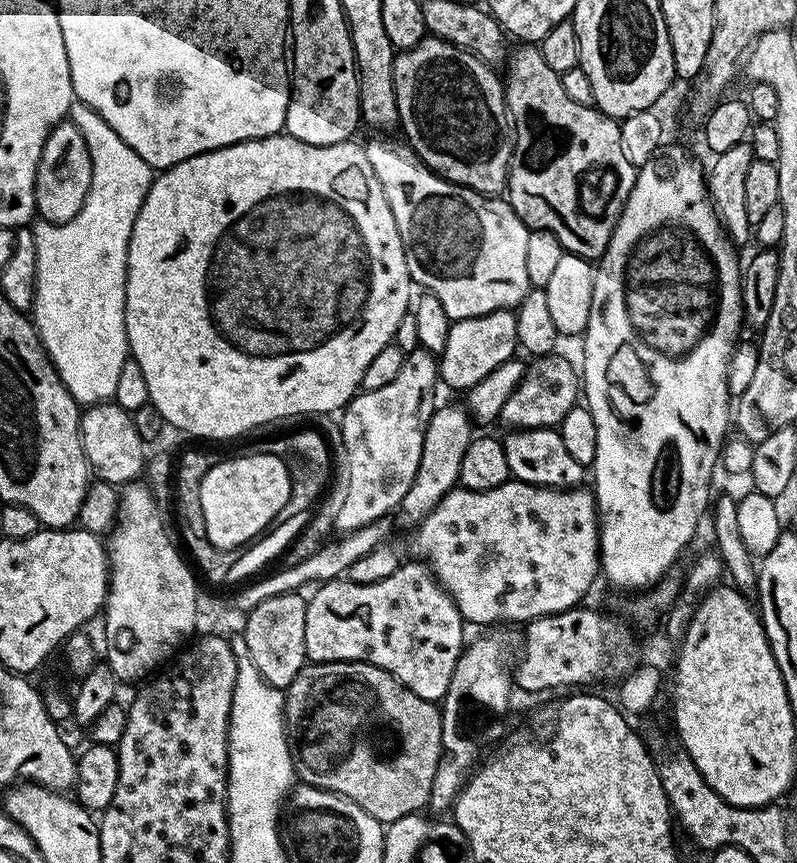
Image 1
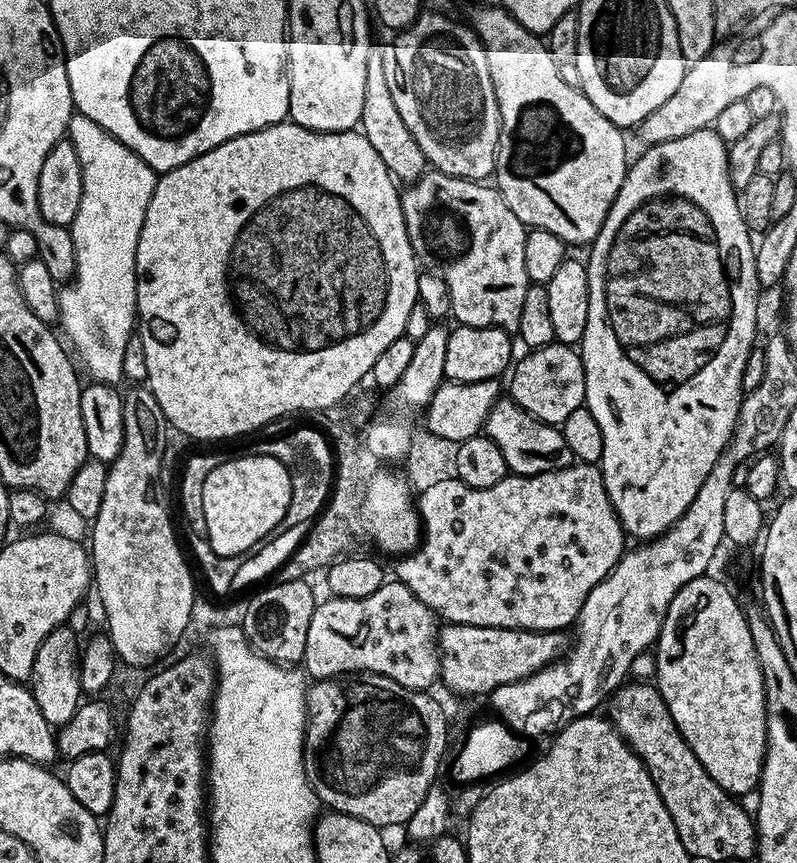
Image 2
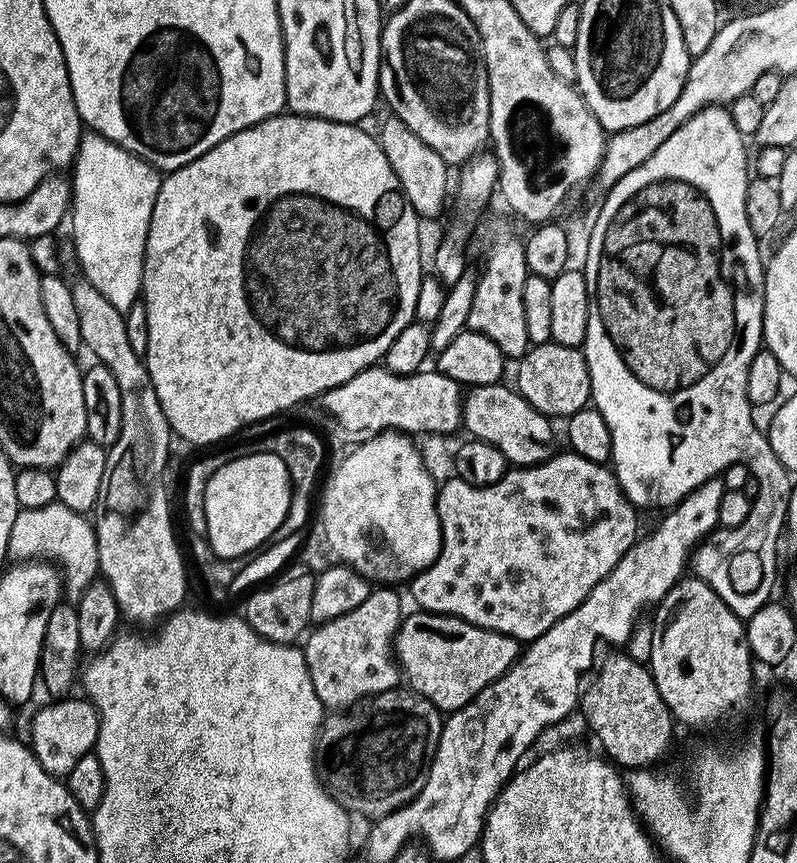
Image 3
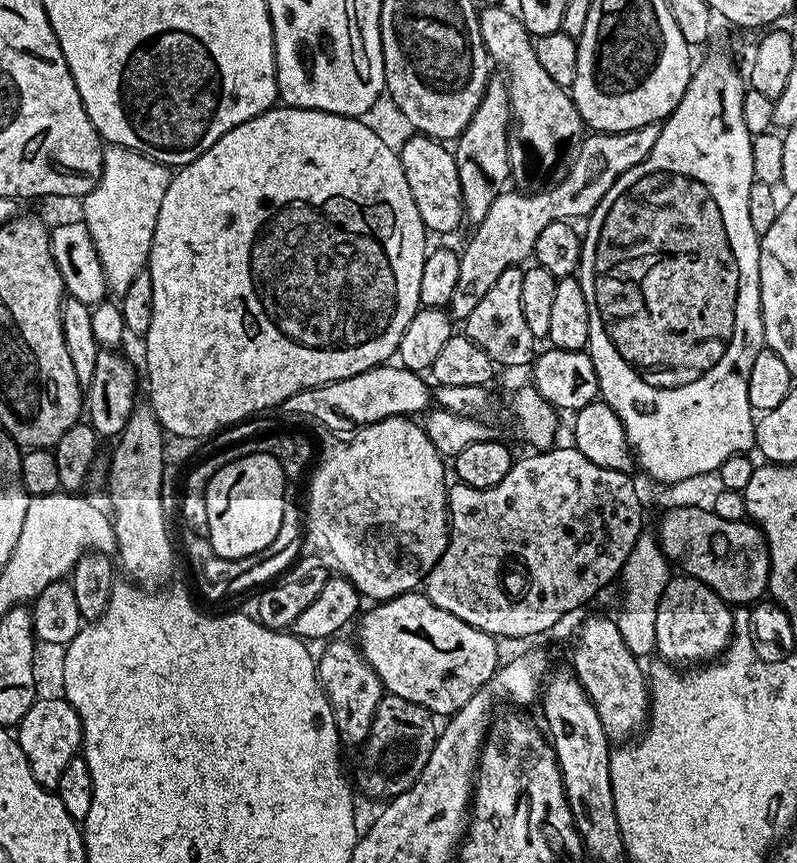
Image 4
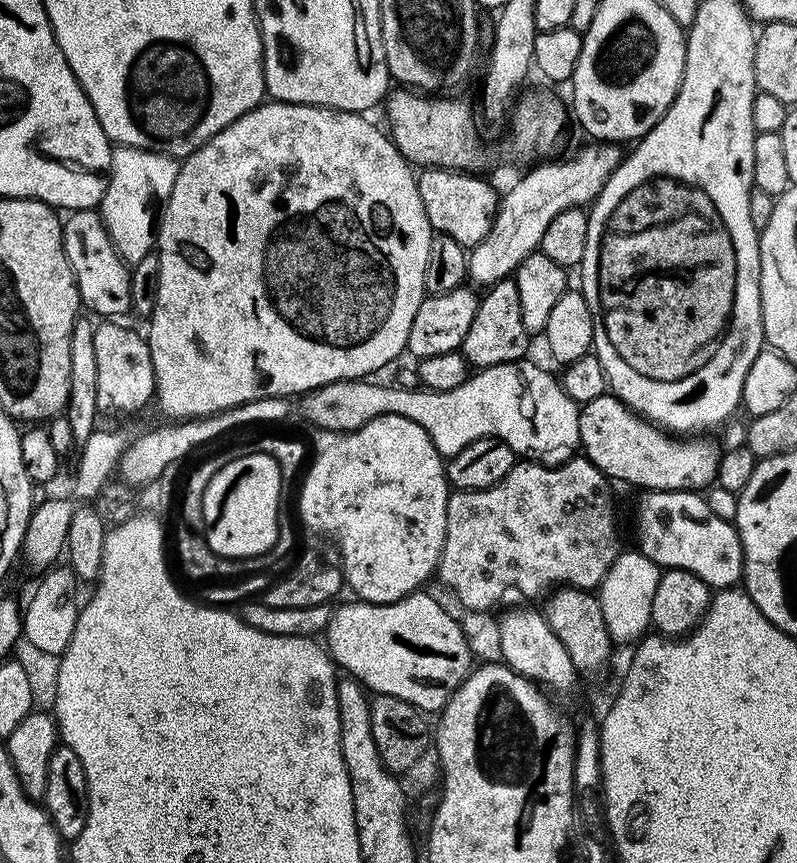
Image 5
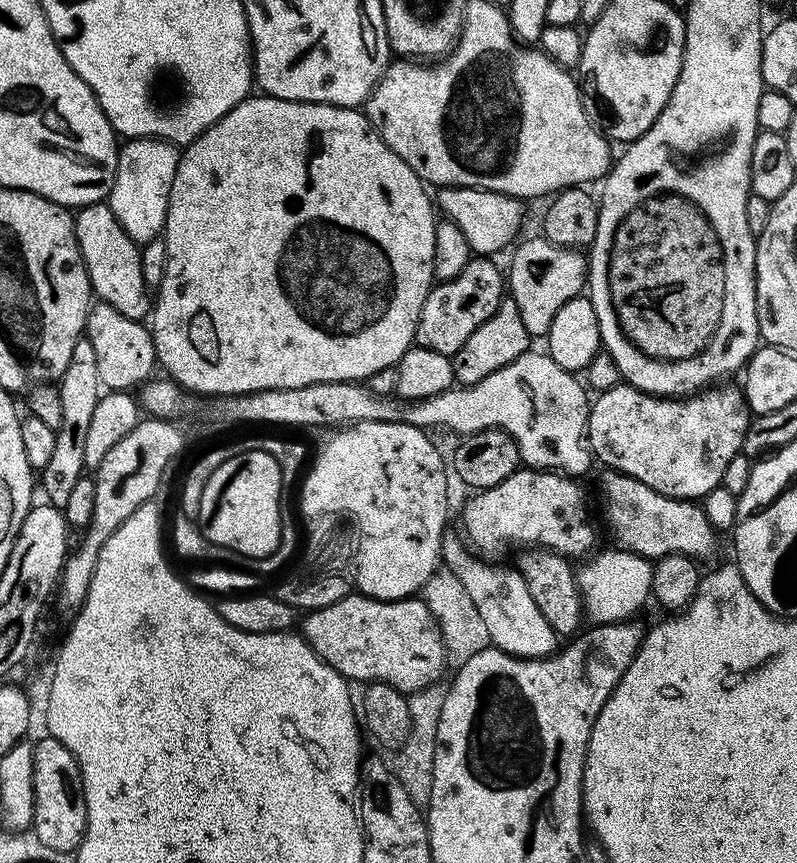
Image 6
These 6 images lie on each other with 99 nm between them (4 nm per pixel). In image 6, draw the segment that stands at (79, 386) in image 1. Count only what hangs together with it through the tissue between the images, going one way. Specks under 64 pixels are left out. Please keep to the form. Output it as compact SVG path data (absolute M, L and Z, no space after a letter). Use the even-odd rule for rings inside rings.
M132 138L119 145L114 186L106 203L114 218L122 222L122 230L126 230L138 245L148 244L164 231L170 186L174 186L174 174L181 155L181 149L167 140Z

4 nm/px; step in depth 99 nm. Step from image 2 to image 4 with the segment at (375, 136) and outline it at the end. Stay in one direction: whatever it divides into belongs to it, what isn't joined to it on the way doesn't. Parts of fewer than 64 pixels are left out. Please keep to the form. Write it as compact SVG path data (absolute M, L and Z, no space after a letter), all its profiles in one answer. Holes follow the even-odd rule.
M412 134L412 137L398 148L406 182L410 182L410 194L414 194L414 206L418 206L418 214L425 229L432 234L452 232L466 220L456 158L449 149L447 152L444 148L447 147L441 141L423 134Z

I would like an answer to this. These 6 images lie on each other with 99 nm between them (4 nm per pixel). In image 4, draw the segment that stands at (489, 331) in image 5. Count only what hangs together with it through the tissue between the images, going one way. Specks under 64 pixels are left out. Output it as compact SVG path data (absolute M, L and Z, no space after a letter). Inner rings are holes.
M517 266L507 268L486 290L486 298L474 306L474 311L463 321L463 335L469 336L475 344L482 346L491 358L493 365L504 368L524 368L535 361L538 355L538 341L530 334L530 326L526 326L526 318L522 314L522 278L524 268Z

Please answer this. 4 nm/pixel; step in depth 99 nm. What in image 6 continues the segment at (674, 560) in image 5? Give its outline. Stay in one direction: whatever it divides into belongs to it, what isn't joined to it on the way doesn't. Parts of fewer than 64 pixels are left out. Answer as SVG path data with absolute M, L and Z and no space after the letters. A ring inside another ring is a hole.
M608 470L603 474L600 484L602 506L617 549L636 553L647 560L657 560L670 553L682 553L693 558L711 554L716 544L716 529L706 518L701 505L662 495L620 472Z

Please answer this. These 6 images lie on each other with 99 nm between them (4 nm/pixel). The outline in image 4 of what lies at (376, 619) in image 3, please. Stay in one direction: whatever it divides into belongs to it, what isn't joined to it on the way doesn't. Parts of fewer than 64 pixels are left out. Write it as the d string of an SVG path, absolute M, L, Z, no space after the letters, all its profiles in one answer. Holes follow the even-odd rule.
M332 638L323 645L324 653L319 653L316 673L320 675L320 684L330 702L341 745L348 747L349 744L350 747L359 749L370 734L378 702L386 693L384 683L368 665L359 647L353 641L351 644L348 640L340 639L344 638Z

